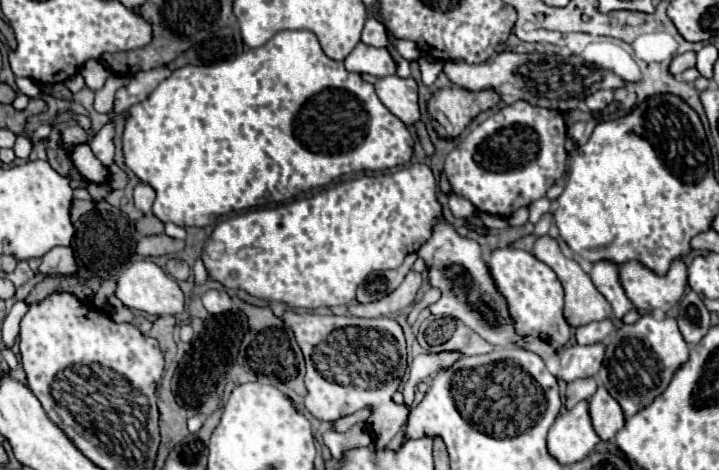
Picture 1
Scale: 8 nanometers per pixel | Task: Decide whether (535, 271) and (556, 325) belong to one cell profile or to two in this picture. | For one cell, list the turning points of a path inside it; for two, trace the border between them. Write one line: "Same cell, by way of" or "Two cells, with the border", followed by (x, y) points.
Same cell, by way of (542, 299)

